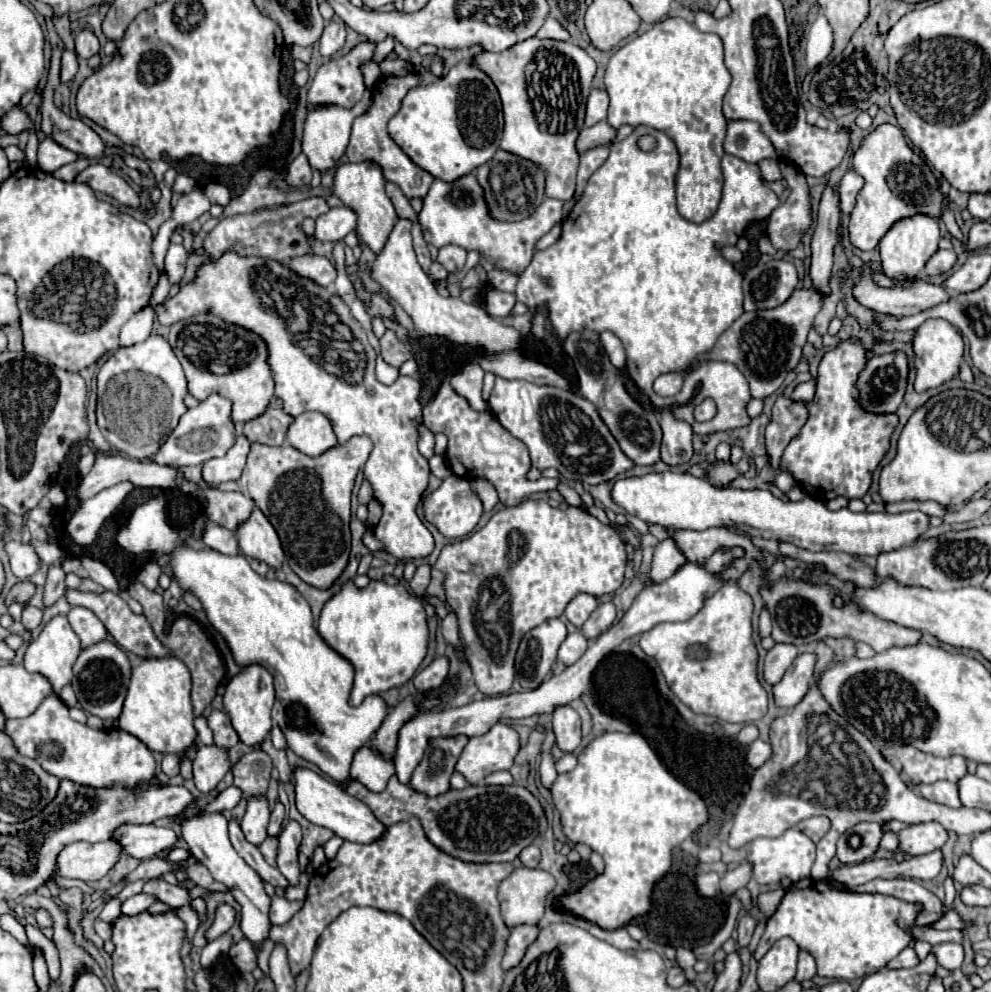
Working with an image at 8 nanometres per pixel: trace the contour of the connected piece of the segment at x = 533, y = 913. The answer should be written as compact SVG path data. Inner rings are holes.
M520 866L498 886L498 900L506 926L538 924L546 896L554 888L552 874Z

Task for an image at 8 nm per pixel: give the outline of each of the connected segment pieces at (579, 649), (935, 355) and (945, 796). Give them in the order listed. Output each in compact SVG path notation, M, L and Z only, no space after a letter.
M580 632L568 634L568 638L562 642L560 650L558 650L558 662L562 662L564 666L572 666L584 652L586 652L586 640L584 636L580 636Z
M926 320L914 336L914 352L918 358L914 388L916 392L926 392L930 388L938 388L944 382L950 382L960 374L960 364L964 360L964 340L960 332L946 320Z
M940 780L940 782L934 782L934 784L912 784L908 782L912 788L916 788L926 800L932 800L932 802L938 802L938 804L944 804L944 806L950 806L950 808L960 808L960 798L958 798L958 786L952 784L952 782L946 782L946 780Z

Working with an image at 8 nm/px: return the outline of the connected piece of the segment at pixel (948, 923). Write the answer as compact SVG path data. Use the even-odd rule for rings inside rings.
M950 910L950 912L946 912L936 924L934 924L934 928L938 928L938 930L948 930L948 928L956 928L956 930L960 930L960 928L968 928L970 926L970 922L966 922L962 916L960 916L960 912L956 912L956 910Z

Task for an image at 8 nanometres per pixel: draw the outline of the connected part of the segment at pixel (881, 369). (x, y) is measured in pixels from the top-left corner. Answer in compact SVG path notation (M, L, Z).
M896 350L888 354L876 354L868 360L868 368L860 374L860 404L868 412L896 412L908 378L906 352Z

